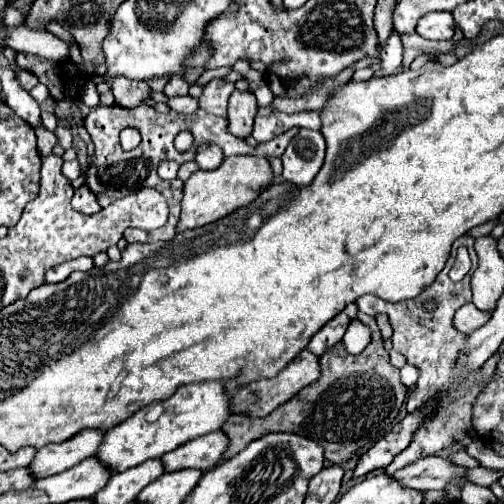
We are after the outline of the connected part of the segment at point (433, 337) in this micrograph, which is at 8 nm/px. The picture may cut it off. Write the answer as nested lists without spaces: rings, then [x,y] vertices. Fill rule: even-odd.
[[[467,234],[461,236],[453,244],[453,254],[451,254],[449,262],[445,264],[445,268],[439,272],[437,280],[431,286],[427,286],[419,296],[415,296],[407,302],[391,304],[391,302],[379,300],[377,296],[371,296],[371,294],[361,296],[357,300],[357,306],[361,312],[365,312],[369,316],[379,316],[379,314],[389,316],[389,322],[393,326],[393,338],[391,338],[393,348],[407,358],[407,364],[411,364],[419,370],[419,380],[417,380],[415,390],[411,390],[409,400],[407,400],[407,412],[415,412],[415,408],[421,408],[427,400],[431,400],[431,396],[435,396],[435,392],[439,392],[439,388],[451,388],[451,380],[455,380],[455,356],[459,356],[459,348],[463,348],[465,334],[461,334],[453,328],[453,314],[463,304],[471,302],[471,275],[477,269],[477,262],[479,262],[473,244],[475,244],[475,238],[471,238]],[[461,244],[465,244],[469,250],[472,267],[461,282],[451,282],[447,272],[453,266],[455,252]],[[431,298],[437,302],[437,310],[427,312],[427,310],[423,310],[423,302],[431,300]]]

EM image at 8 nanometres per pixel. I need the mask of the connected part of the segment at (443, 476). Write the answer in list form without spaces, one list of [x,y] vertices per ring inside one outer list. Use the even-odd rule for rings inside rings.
[[[441,456],[419,458],[395,474],[389,474],[389,478],[397,480],[403,488],[413,490],[443,490],[447,482],[461,482],[463,476],[465,468],[451,464]]]

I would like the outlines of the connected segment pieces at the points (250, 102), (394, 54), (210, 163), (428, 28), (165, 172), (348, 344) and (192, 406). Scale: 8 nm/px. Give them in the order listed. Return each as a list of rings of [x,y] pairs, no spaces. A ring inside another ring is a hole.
[[[235,90],[227,106],[227,130],[237,138],[247,138],[253,130],[253,118],[257,114],[257,100],[253,92]]]
[[[393,32],[381,52],[381,60],[383,60],[381,68],[385,70],[385,74],[393,74],[401,68],[401,54],[403,54],[403,48],[399,46],[399,34]]]
[[[201,144],[195,154],[195,162],[201,170],[215,170],[223,162],[223,152],[215,144]]]
[[[433,12],[417,22],[415,32],[425,40],[451,40],[455,30],[455,20],[449,12]]]
[[[163,160],[157,168],[157,174],[163,178],[163,180],[173,180],[177,176],[177,168],[179,164],[173,162],[173,160]]]
[[[351,320],[347,334],[343,338],[345,350],[349,354],[361,354],[369,342],[371,342],[371,330],[365,324],[361,324],[359,320]]]
[[[203,382],[203,384],[187,384],[175,392],[175,396],[161,400],[159,404],[149,404],[135,412],[135,416],[127,418],[119,428],[111,428],[111,432],[103,434],[103,442],[95,454],[95,458],[111,472],[123,472],[131,466],[137,466],[145,460],[161,458],[173,448],[193,440],[195,436],[209,434],[223,426],[227,420],[227,394],[223,392],[221,382]]]

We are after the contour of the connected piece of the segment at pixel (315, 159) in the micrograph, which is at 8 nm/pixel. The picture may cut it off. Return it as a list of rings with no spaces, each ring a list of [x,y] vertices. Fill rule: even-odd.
[[[299,128],[289,146],[285,148],[283,160],[283,178],[303,186],[313,180],[313,176],[323,166],[325,158],[325,140],[319,130]]]

